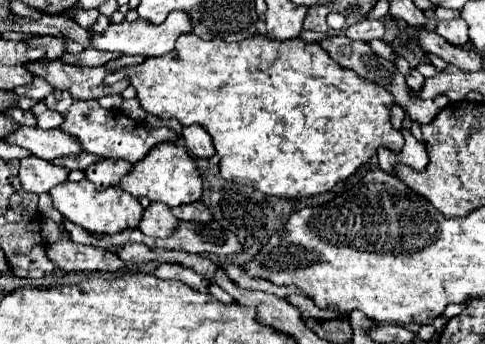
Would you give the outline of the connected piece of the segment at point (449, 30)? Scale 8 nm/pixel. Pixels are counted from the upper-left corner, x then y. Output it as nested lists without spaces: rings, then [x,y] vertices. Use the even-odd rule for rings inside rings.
[[[460,17],[450,19],[450,21],[438,21],[436,33],[442,35],[452,45],[464,45],[468,41],[468,25]]]

